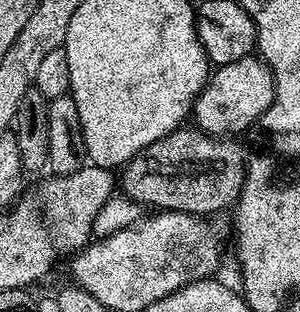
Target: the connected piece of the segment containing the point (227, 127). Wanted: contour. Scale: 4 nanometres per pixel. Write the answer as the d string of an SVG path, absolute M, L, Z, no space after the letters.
M252 54L245 58L237 58L237 62L220 64L207 77L207 85L199 91L193 105L193 124L207 136L231 138L235 132L243 132L252 127L261 117L266 116L271 103L275 101L275 79L271 67L258 55Z

